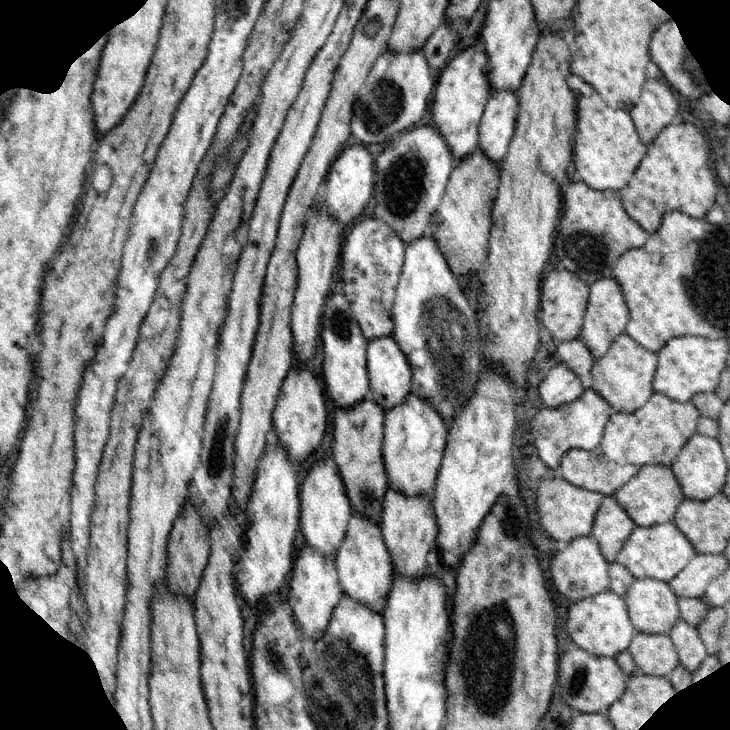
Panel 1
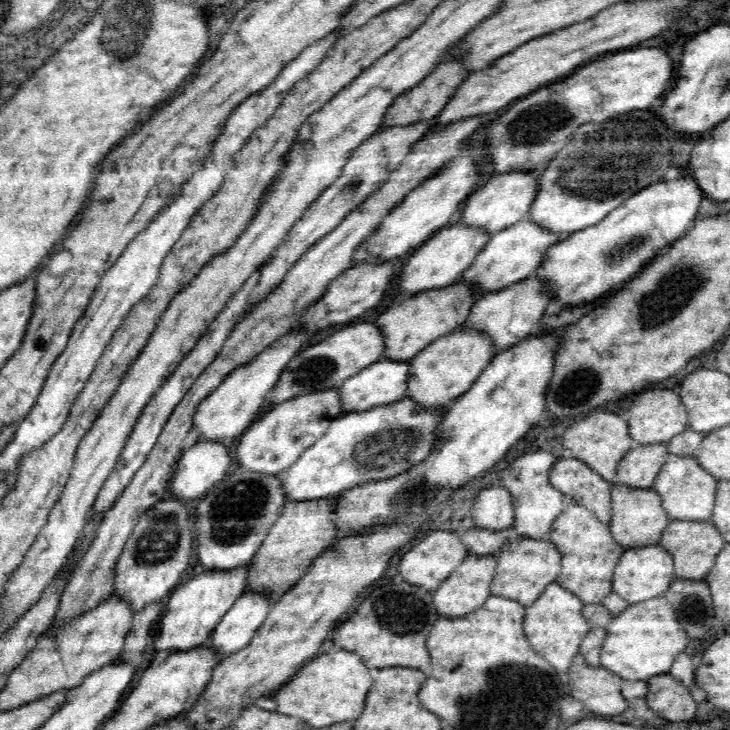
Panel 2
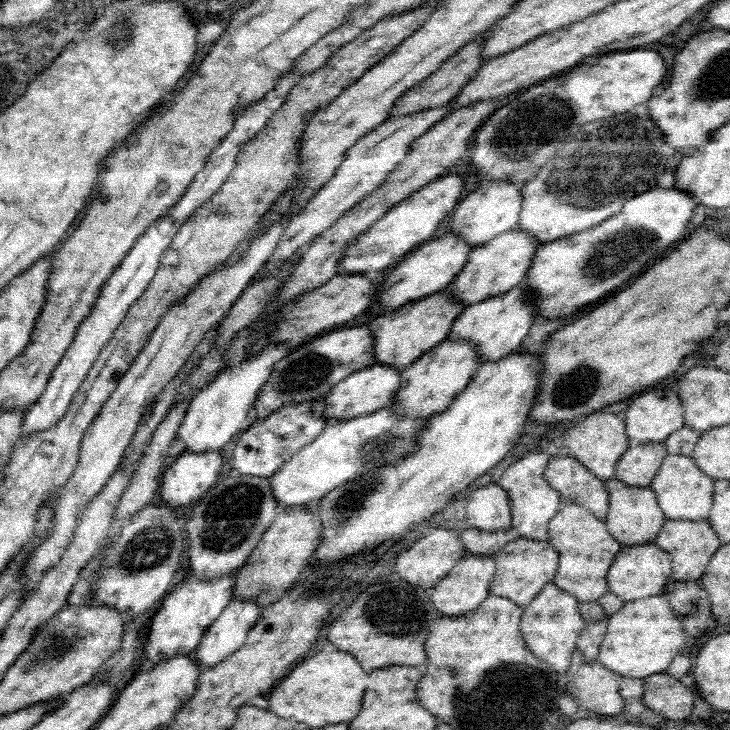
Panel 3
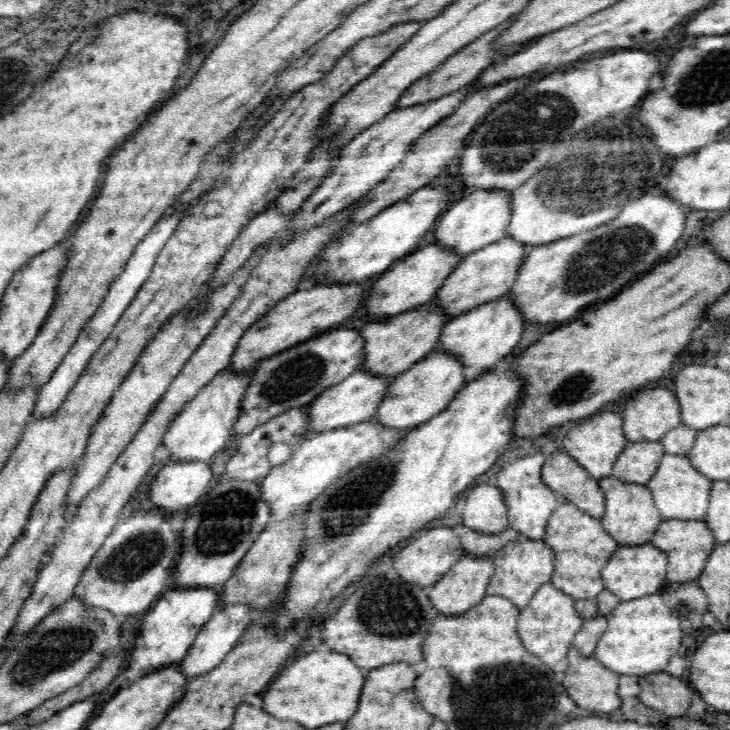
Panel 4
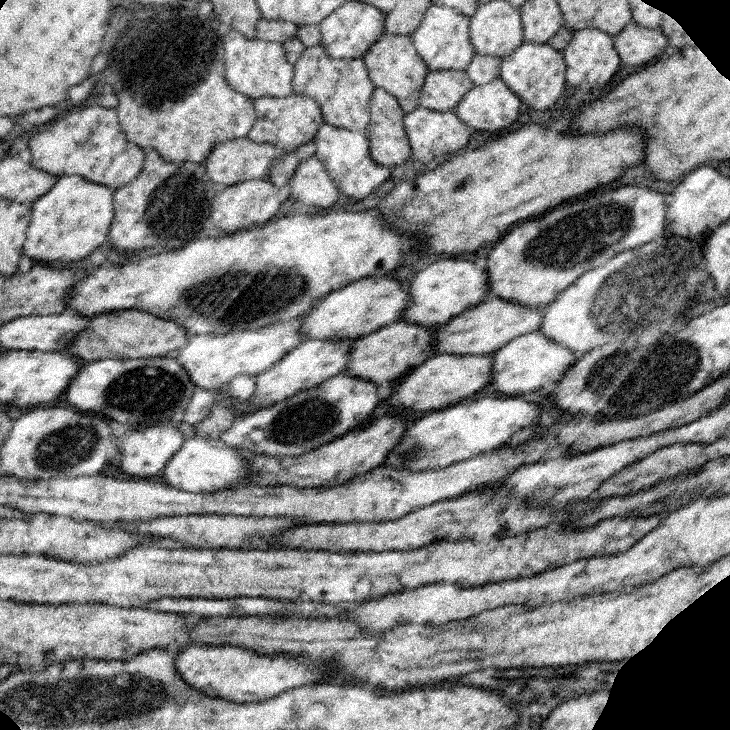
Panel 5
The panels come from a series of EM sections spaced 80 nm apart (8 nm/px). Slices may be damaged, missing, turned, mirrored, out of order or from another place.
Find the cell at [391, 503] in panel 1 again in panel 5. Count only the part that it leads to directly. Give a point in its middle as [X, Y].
[446, 287]

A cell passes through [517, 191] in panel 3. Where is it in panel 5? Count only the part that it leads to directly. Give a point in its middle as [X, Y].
[532, 360]

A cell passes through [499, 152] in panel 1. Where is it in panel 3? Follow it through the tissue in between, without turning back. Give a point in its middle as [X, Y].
[230, 633]

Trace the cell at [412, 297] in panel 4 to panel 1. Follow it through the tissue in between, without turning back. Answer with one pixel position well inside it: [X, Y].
[326, 510]

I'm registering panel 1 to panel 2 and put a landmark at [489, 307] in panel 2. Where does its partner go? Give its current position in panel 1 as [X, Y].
[391, 499]

